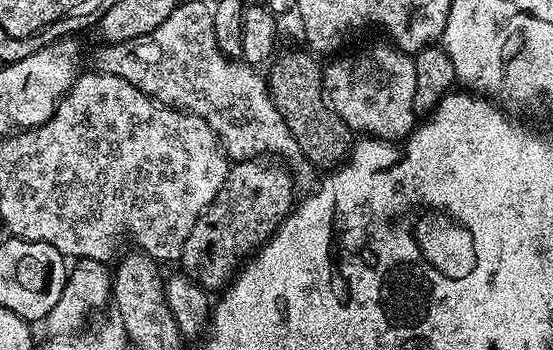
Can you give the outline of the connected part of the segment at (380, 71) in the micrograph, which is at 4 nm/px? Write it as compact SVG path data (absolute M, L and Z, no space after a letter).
M381 41L355 54L343 53L338 56L343 58L330 60L335 62L327 61L322 71L322 90L336 116L340 116L351 131L397 143L409 138L416 125L416 68L411 55L389 41Z

